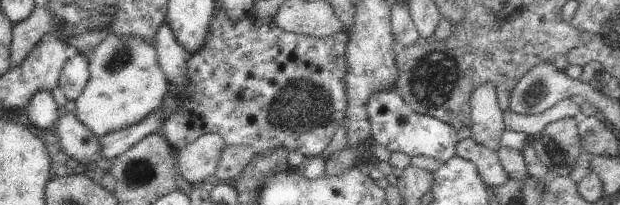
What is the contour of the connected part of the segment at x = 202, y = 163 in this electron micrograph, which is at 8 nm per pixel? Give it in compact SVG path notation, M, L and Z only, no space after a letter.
M204 134L178 152L177 171L186 181L202 184L207 177L215 175L225 147L220 134Z

